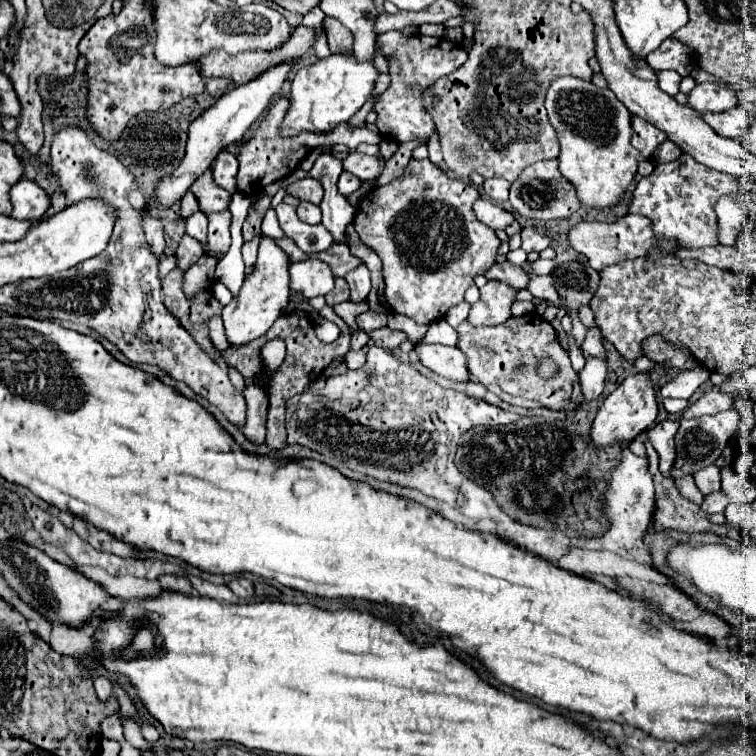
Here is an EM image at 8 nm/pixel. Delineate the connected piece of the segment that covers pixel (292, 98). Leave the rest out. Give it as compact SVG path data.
M353 54L349 56L329 56L325 60L317 60L311 66L303 66L291 84L289 94L289 110L281 122L281 136L297 136L301 132L331 132L341 122L349 120L367 100L375 86L377 70L373 62L357 62Z

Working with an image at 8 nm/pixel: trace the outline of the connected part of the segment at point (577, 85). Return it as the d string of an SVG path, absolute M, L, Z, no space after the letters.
M557 78L547 90L545 98L545 108L549 114L549 120L559 136L559 172L573 184L577 190L577 198L581 206L589 206L595 210L605 210L613 208L623 200L623 194L631 180L637 174L637 158L639 150L635 150L629 140L631 140L631 112L627 112L627 106L617 100L617 96L607 88L601 90L593 82L585 80L575 80L575 78Z

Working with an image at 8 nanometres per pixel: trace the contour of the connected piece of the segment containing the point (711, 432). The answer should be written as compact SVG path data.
M735 408L713 414L713 416L703 416L695 420L685 420L681 418L679 432L675 436L675 446L677 446L677 458L675 458L675 470L681 474L693 474L705 466L715 464L715 460L721 456L723 448L727 446L731 434L737 430L739 424L739 414Z

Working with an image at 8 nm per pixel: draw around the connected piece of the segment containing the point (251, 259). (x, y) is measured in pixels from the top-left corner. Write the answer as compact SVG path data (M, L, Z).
M255 236L253 240L249 240L249 242L245 242L245 244L243 244L243 260L245 260L245 264L247 264L247 266L255 264L255 260L257 260L259 240L261 240L261 236Z

